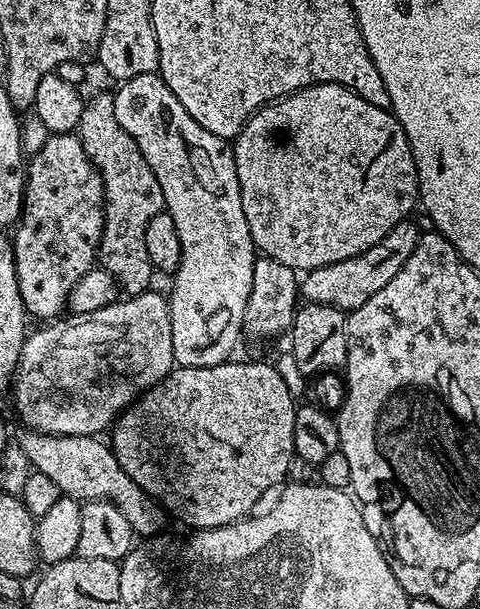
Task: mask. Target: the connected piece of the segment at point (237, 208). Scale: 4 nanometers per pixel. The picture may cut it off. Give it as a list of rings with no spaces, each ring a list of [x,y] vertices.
[[[149,73],[148,75],[136,75],[132,79],[121,82],[113,90],[114,106],[116,107],[116,119],[120,122],[120,127],[132,135],[136,147],[140,147],[140,155],[148,159],[148,167],[152,167],[152,175],[156,175],[156,183],[160,183],[160,191],[164,191],[165,212],[172,215],[172,223],[176,223],[176,231],[180,235],[180,263],[178,270],[172,274],[174,281],[170,285],[168,300],[170,302],[170,318],[172,319],[172,351],[175,362],[183,369],[195,369],[196,367],[216,367],[223,361],[231,360],[234,348],[238,345],[238,336],[243,336],[244,330],[244,307],[248,307],[248,295],[252,295],[252,271],[256,260],[256,250],[254,240],[248,231],[248,219],[244,219],[244,203],[240,199],[240,179],[236,175],[236,159],[231,142],[220,135],[212,135],[212,131],[204,131],[188,111],[184,111],[184,103],[172,95],[172,87],[164,83],[161,73]]]

